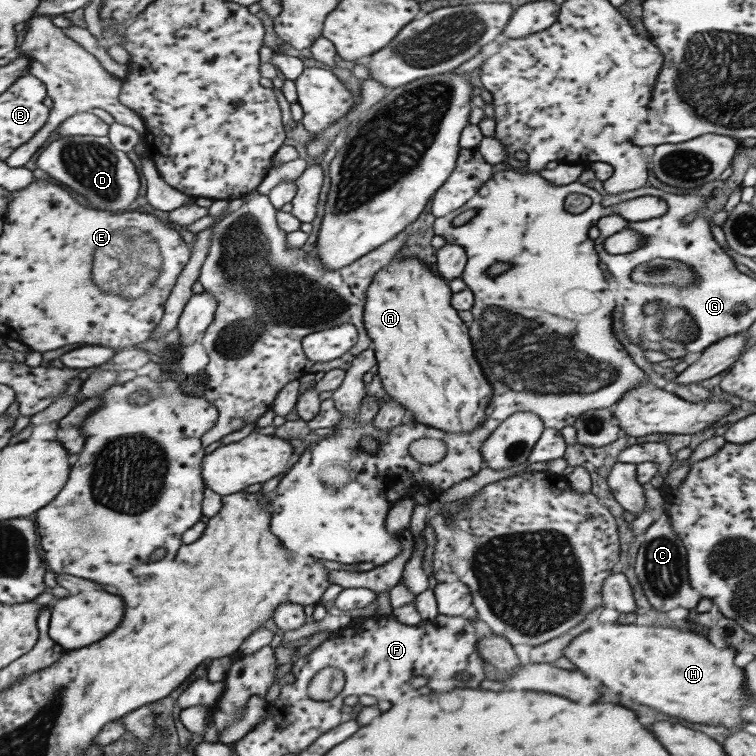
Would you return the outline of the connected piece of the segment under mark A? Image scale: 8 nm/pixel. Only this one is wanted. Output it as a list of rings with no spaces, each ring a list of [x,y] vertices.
[[[417,253],[403,260],[393,260],[373,275],[362,312],[363,327],[371,339],[376,358],[375,372],[385,392],[413,417],[413,420],[443,432],[464,433],[482,425],[486,417],[491,388],[485,382],[473,356],[468,328],[450,305],[448,283],[423,264]]]

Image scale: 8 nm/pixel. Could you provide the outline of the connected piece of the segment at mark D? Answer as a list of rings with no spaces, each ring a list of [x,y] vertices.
[[[62,136],[41,150],[36,165],[60,186],[83,196],[93,210],[123,214],[139,190],[139,176],[125,153],[117,150],[106,136]]]

